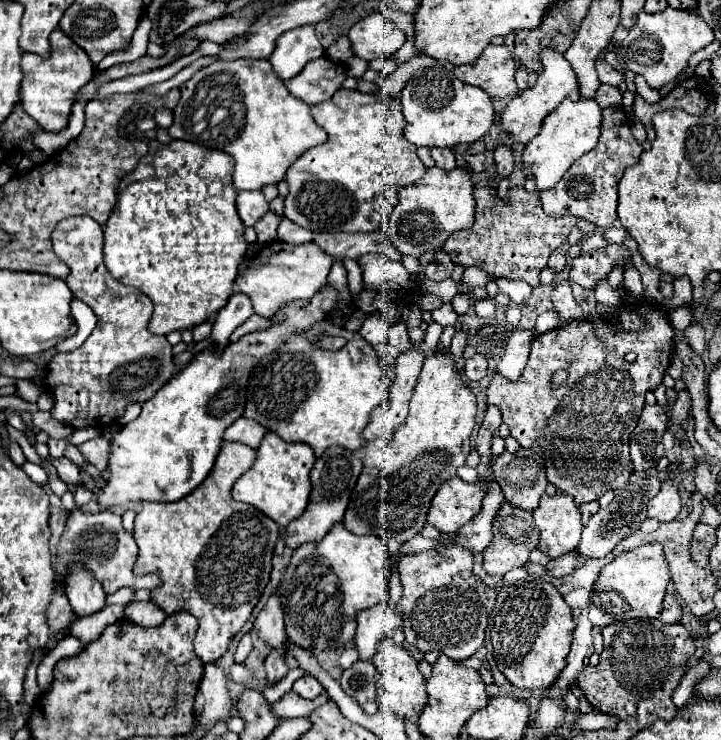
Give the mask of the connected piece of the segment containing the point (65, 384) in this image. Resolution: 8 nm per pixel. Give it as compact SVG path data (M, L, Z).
M73 216L61 220L53 234L53 252L71 268L67 276L67 286L71 288L73 296L83 300L87 306L93 308L97 314L97 326L91 336L73 352L57 352L51 362L47 364L45 386L47 392L53 396L55 404L51 408L51 416L67 426L73 428L87 428L83 424L91 424L93 428L105 428L123 418L125 408L133 402L143 404L149 400L177 370L173 360L173 346L167 342L165 336L155 336L149 332L147 324L153 314L153 302L141 290L131 288L115 280L103 264L103 228L91 216Z

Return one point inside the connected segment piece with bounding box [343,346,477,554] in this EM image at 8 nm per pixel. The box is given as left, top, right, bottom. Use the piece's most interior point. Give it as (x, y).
(392, 496)

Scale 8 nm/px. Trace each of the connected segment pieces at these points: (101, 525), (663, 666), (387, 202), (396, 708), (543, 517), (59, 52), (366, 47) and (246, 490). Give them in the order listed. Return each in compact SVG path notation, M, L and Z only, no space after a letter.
M75 508L69 514L65 532L61 536L59 542L59 576L63 580L67 566L73 562L81 562L83 566L87 566L93 576L101 582L103 590L107 594L115 592L121 586L131 586L131 588L147 588L153 590L157 586L161 586L161 579L157 574L152 573L152 578L142 578L133 576L133 564L137 560L137 544L133 540L133 534L125 532L121 526L121 516L113 514L113 512L99 512L99 514L85 514L79 508Z
M659 618L627 620L603 628L601 634L605 640L601 660L597 666L583 668L577 686L581 686L583 696L593 708L617 716L619 720L637 716L637 702L661 690L669 672L677 666L685 666L695 654L695 640L681 622L665 624Z
M343 88L333 98L315 104L311 114L327 132L327 142L309 148L287 170L285 180L289 184L289 194L285 198L285 216L311 232L371 232L385 228L389 214L397 206L399 190L421 180L425 174L425 166L417 158L417 146L413 146L403 134L405 118L399 98L383 98Z
M385 638L377 648L375 668L377 668L377 700L381 708L391 710L399 718L409 718L417 722L421 710L427 704L427 692L425 692L425 680L417 670L417 662L413 660L413 656L403 646Z
M563 492L553 496L543 494L539 506L533 510L533 520L541 532L539 550L549 558L559 558L577 548L583 526L573 496Z
M55 28L51 32L49 58L43 62L41 56L23 52L21 70L23 70L23 82L21 82L21 90L19 90L21 106L47 132L59 132L67 126L71 106L75 100L75 92L85 82L89 82L95 74L95 66L89 60L89 56L85 56L83 48L77 48L77 44L73 44L73 40L69 40L69 36L65 32L61 32L61 28Z
M381 12L353 24L347 36L351 40L353 54L367 62L393 56L405 42L405 34Z
M267 432L265 440L257 448L257 460L253 466L233 484L233 498L239 502L247 502L261 510L265 516L275 520L279 526L287 526L291 520L301 516L309 502L311 482L309 472L315 464L315 454L307 444L285 442L275 432Z

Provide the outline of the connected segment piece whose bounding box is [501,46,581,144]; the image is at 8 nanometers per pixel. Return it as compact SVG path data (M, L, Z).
M551 46L541 48L541 64L543 64L543 70L539 72L539 78L537 78L535 86L523 90L515 100L511 100L507 104L503 116L501 116L503 130L509 132L515 142L521 142L521 144L527 144L533 136L537 136L537 132L541 130L543 118L547 114L551 114L563 100L573 100L575 102L575 100L581 98L579 84L577 84L577 74L561 52L557 52Z

